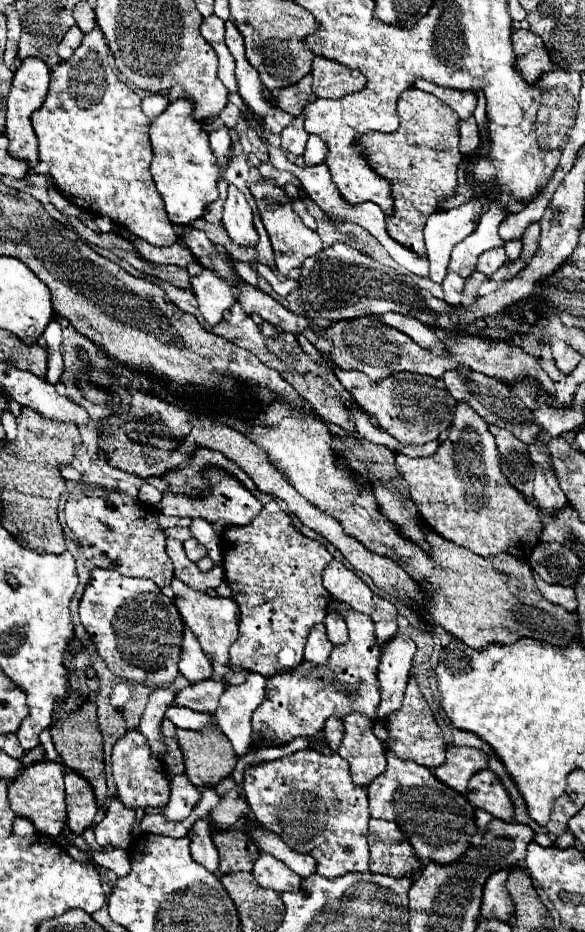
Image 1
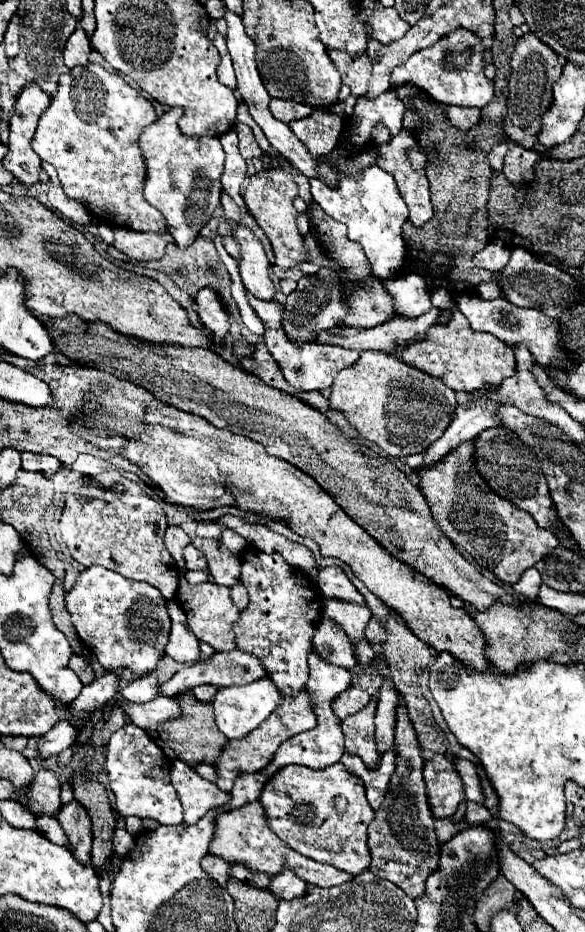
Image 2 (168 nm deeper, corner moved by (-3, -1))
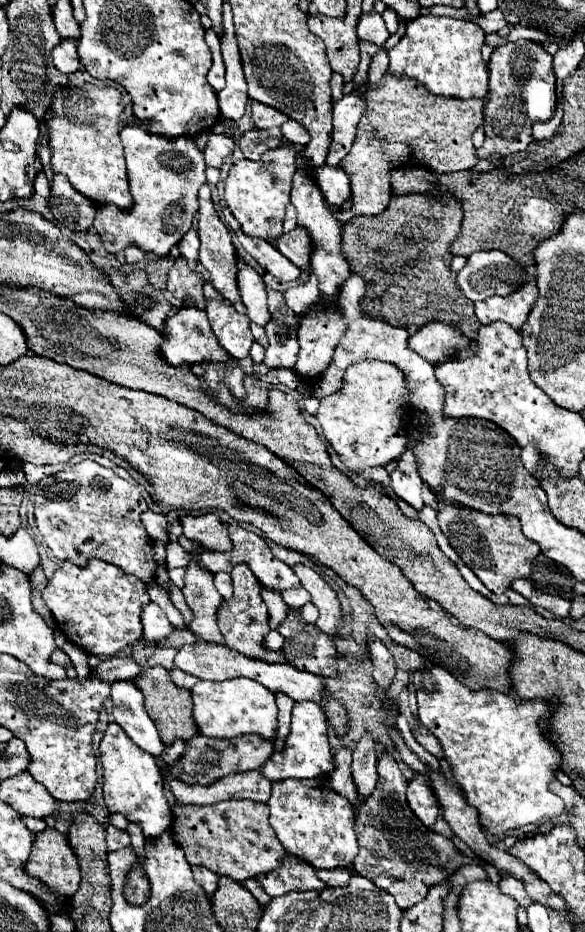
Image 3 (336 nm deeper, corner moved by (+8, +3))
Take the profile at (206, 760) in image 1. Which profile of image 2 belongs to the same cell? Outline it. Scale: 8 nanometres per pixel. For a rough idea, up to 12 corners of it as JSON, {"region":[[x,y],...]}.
{"region":[[179,696],[183,716],[159,726],[161,740],[195,768],[217,764],[229,740],[211,704]]}

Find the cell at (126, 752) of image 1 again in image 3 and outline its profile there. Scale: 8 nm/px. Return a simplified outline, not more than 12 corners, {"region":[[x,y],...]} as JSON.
{"region":[[110,722],[104,802],[156,840],[172,826],[154,756]]}

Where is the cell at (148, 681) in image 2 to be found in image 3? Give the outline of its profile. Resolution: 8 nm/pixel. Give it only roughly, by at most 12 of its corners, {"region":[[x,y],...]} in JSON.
{"region":[[112,684],[112,716],[144,752],[158,758],[164,744],[142,692]]}

